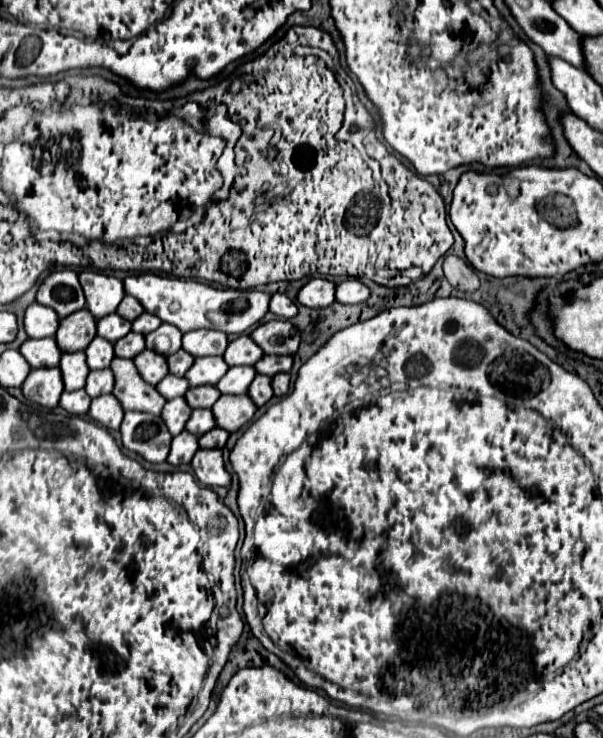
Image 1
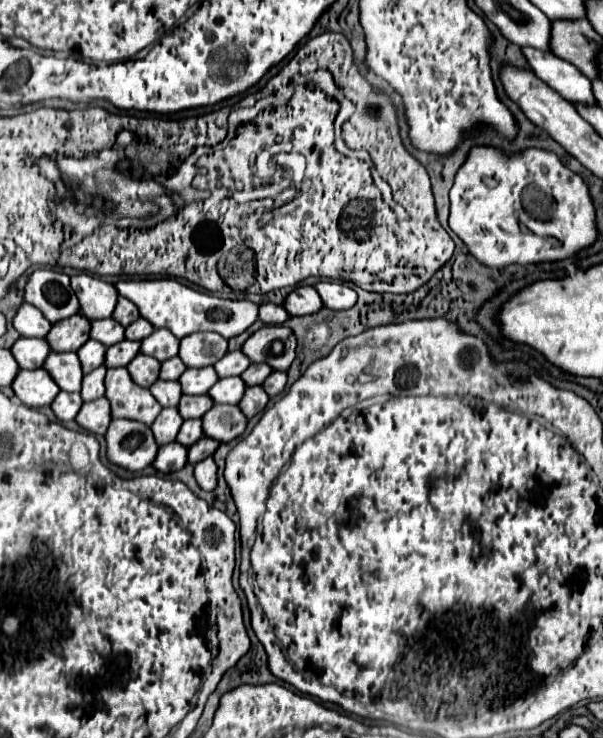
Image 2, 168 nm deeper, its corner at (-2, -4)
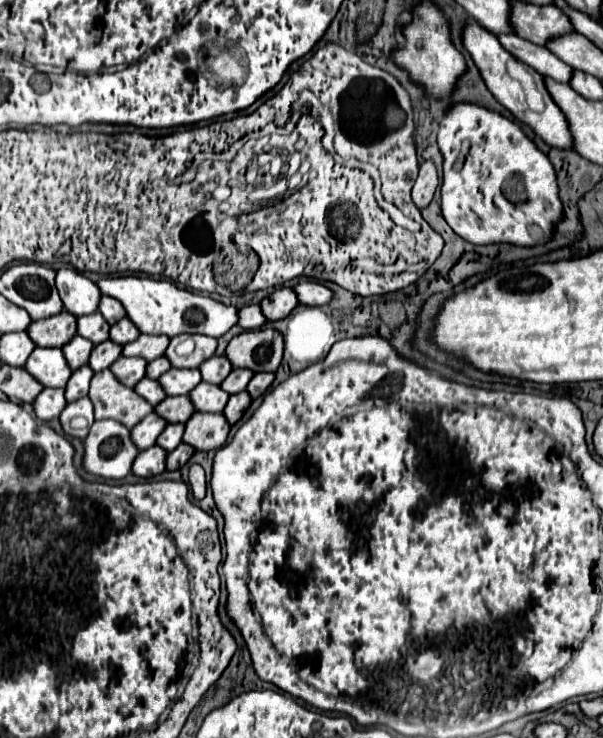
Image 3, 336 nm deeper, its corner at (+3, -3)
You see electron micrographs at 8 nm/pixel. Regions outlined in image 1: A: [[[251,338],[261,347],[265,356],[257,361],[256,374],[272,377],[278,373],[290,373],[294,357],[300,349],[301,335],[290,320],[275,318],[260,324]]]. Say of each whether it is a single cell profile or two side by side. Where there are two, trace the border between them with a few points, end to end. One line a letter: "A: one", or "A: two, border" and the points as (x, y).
A: two, border (265, 355), (290, 354), (292, 356)

